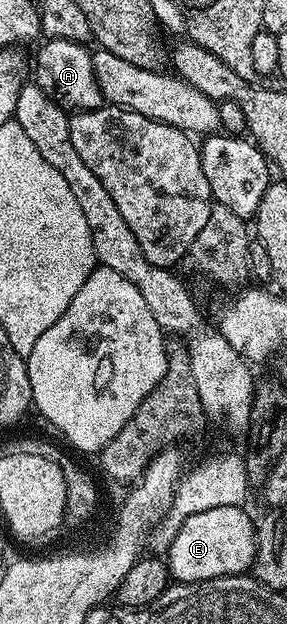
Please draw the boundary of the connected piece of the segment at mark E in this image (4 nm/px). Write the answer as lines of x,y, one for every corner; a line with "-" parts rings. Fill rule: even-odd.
225,504
197,509
171,535
167,543
168,573
177,583
201,582
223,574
242,574
252,569
256,555
254,518
240,506

